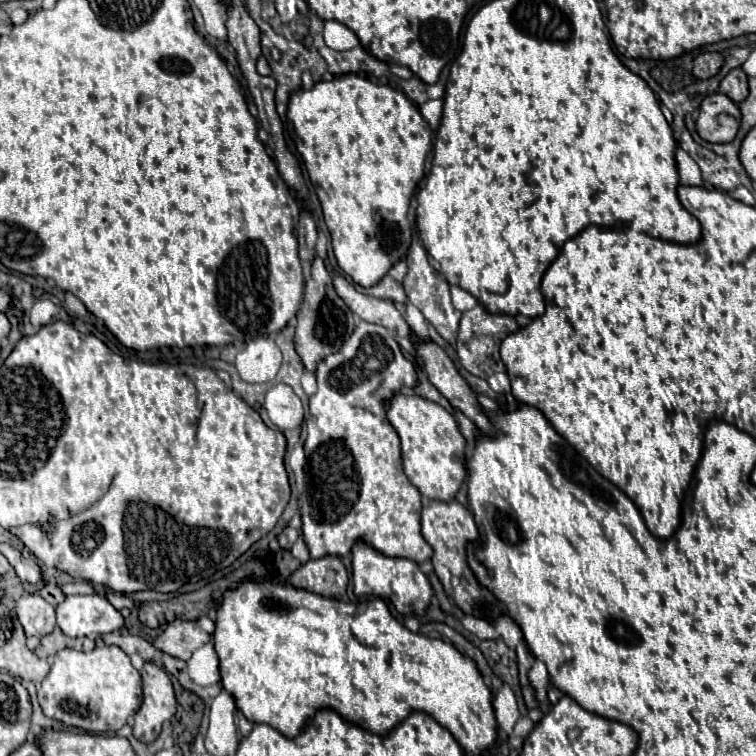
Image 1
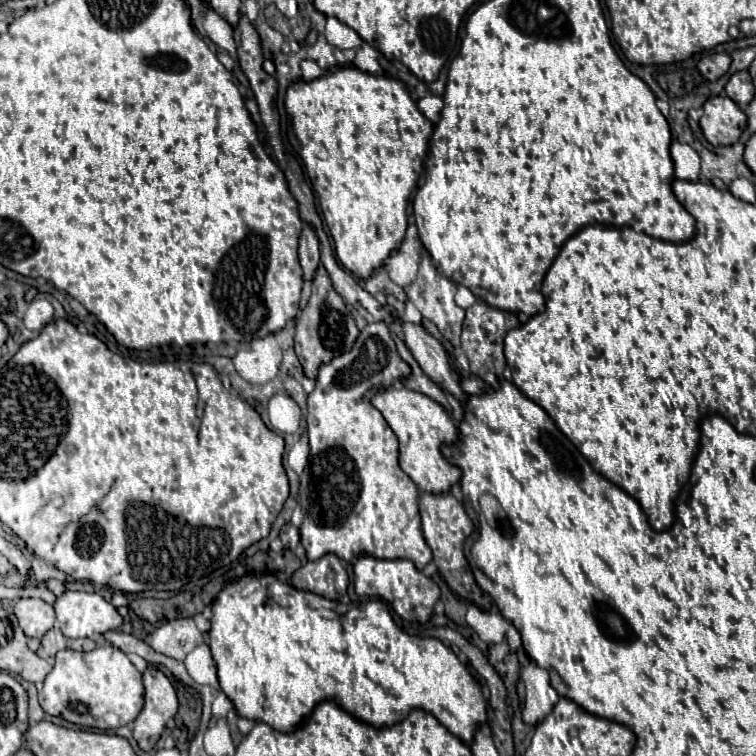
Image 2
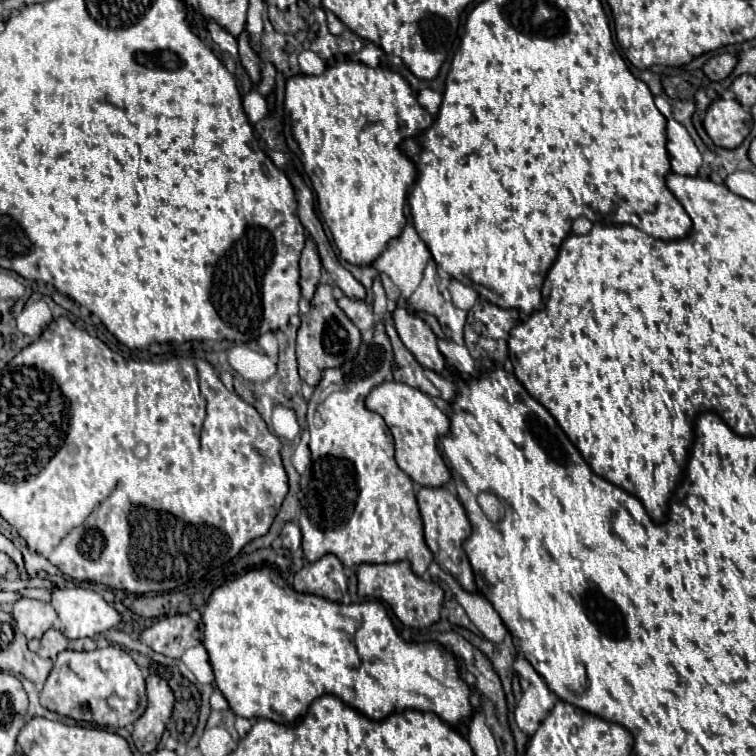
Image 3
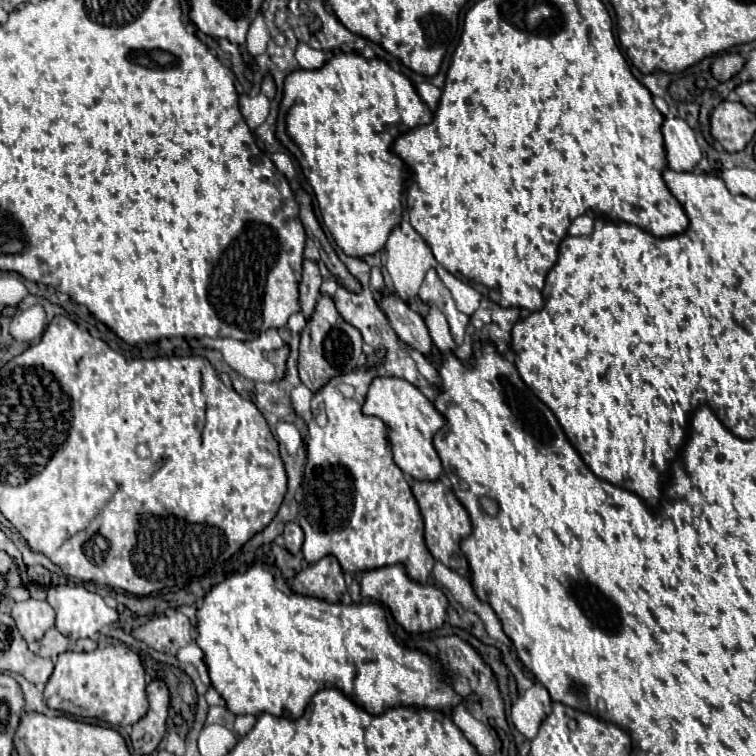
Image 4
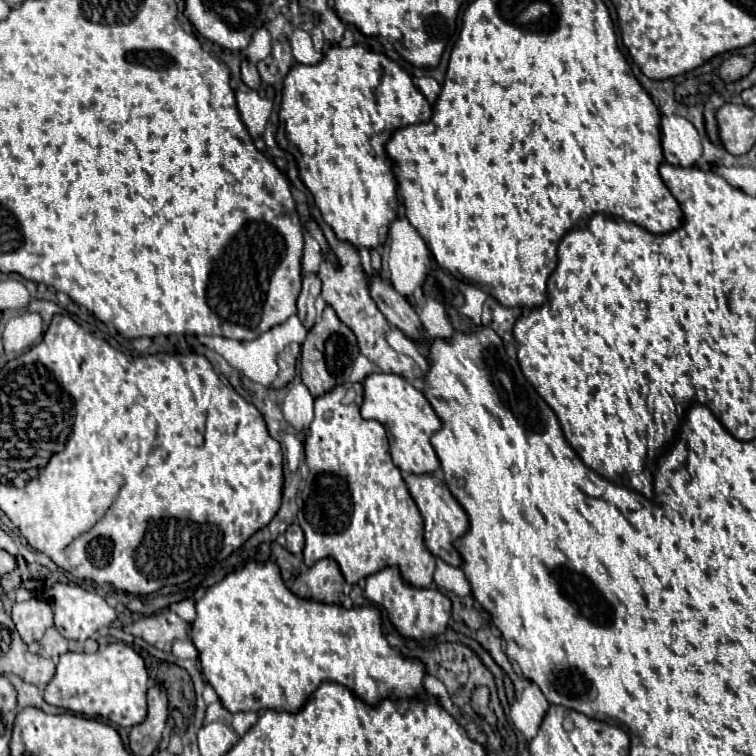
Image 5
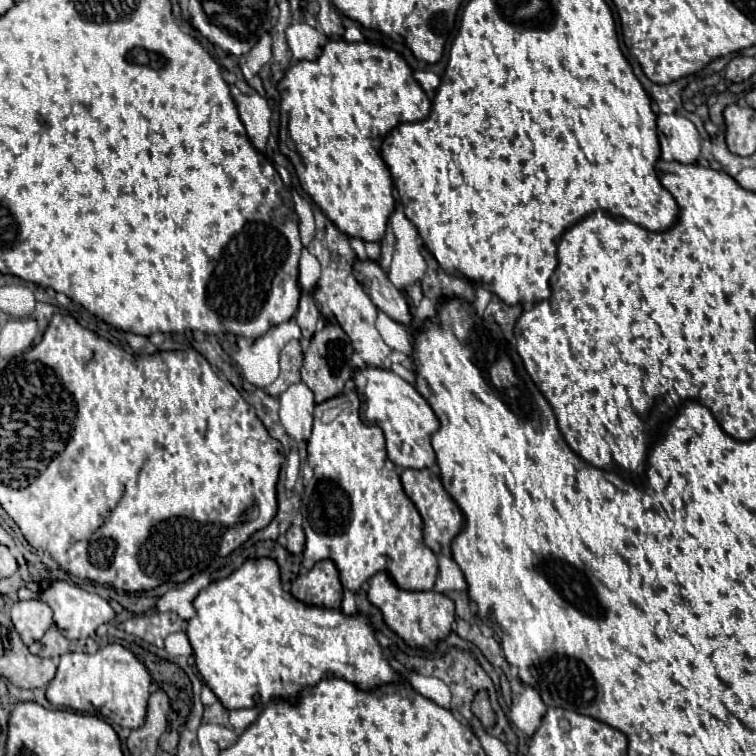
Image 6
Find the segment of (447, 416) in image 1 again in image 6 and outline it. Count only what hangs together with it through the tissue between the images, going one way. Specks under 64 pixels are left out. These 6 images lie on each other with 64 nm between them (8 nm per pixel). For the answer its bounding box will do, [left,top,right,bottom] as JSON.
[354,366,440,470]

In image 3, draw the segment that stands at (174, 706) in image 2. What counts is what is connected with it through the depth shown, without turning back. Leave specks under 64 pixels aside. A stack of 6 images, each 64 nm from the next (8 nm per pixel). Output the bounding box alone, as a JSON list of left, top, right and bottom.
[132,674,176,752]

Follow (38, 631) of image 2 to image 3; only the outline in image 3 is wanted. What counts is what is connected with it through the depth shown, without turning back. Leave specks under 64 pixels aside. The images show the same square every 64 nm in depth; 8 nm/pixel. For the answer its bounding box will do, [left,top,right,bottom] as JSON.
[12,598,56,640]

